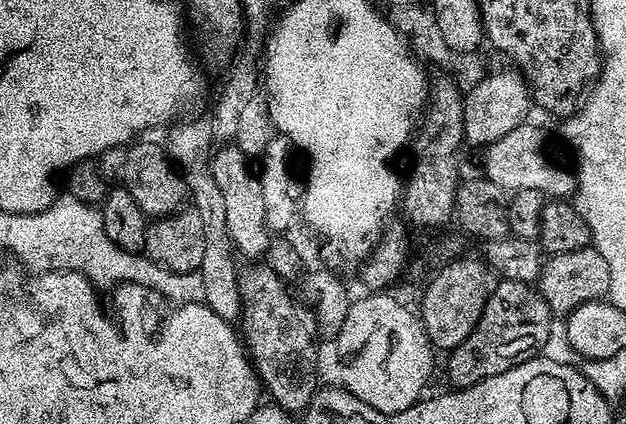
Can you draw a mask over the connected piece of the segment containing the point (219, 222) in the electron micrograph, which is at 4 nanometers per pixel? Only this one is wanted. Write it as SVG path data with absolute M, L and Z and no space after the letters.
M196 116L194 119L183 119L172 124L167 131L165 152L187 184L190 204L197 211L197 215L201 215L201 227L205 231L205 256L201 258L197 270L205 287L203 301L214 313L221 315L221 319L232 323L238 322L243 307L243 300L239 294L240 272L235 269L237 259L233 254L229 231L225 227L225 202L211 174L213 152L211 129L207 129L207 125L203 125L203 120Z

